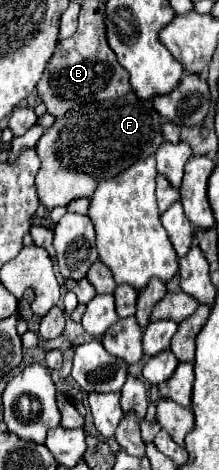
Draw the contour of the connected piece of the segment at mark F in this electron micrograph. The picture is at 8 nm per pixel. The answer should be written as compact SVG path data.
M133 92L117 100L93 102L81 110L71 110L57 118L35 146L41 158L41 168L35 178L39 200L51 210L67 206L77 198L91 198L99 180L113 178L137 160L153 156L161 144L159 112L155 112L151 100L141 100Z

